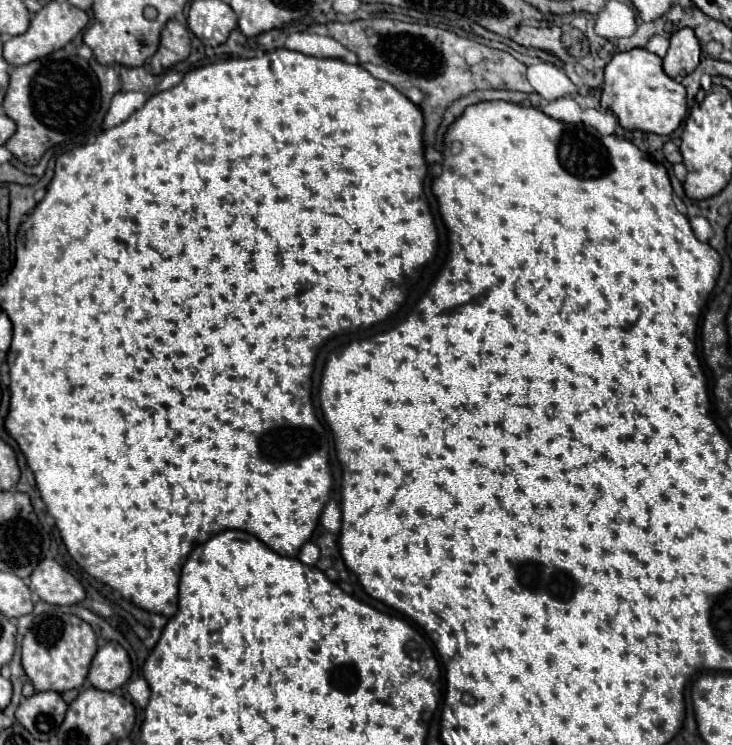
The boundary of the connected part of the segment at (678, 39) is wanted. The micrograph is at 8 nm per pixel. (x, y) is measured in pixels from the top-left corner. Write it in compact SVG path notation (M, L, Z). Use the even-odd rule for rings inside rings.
M682 28L670 36L670 48L664 56L664 72L670 78L690 74L701 60L701 46L692 28Z

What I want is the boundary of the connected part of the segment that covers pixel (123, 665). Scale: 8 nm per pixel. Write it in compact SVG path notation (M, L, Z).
M108 642L106 646L98 648L90 672L88 672L88 680L94 688L104 690L104 692L114 692L116 688L120 688L122 684L128 682L130 678L130 658L126 654L126 650L114 642Z

